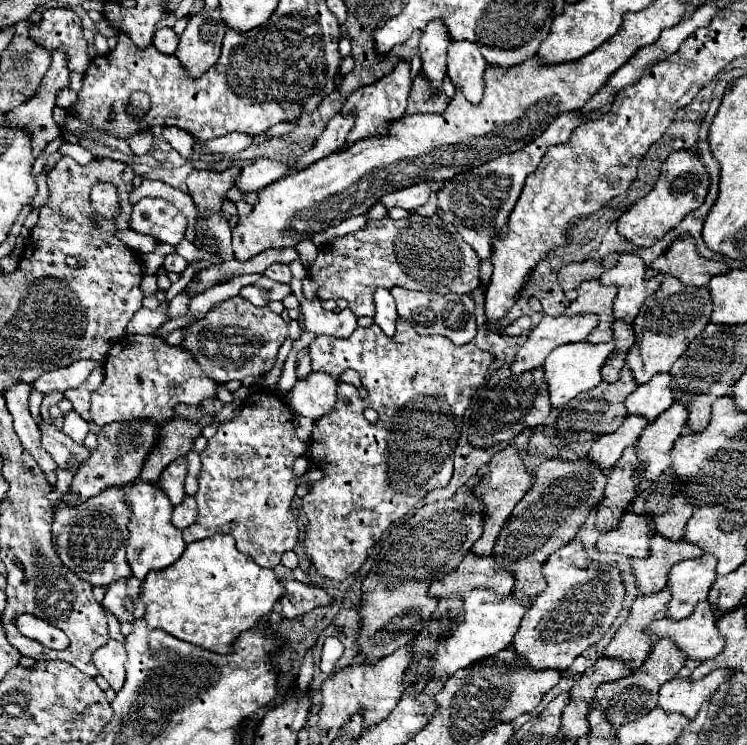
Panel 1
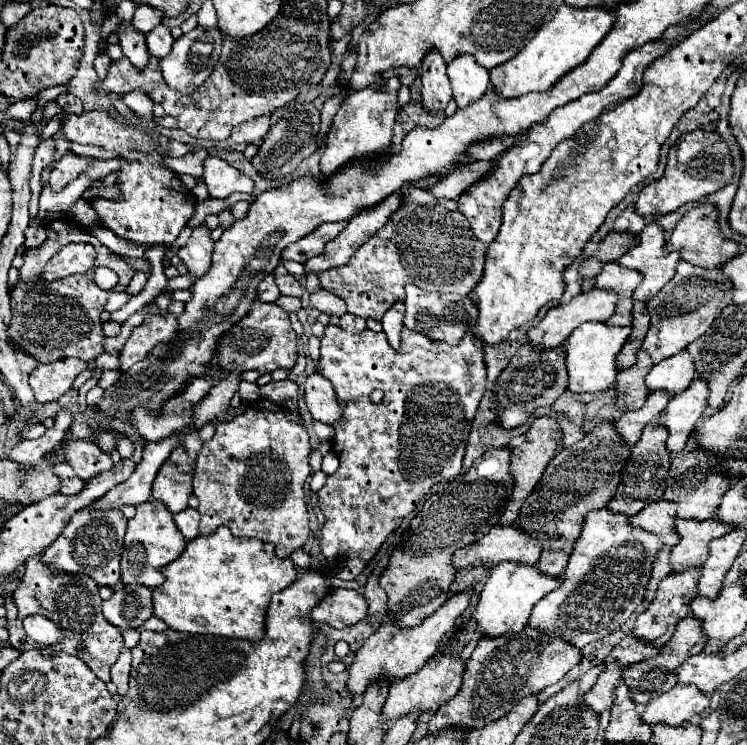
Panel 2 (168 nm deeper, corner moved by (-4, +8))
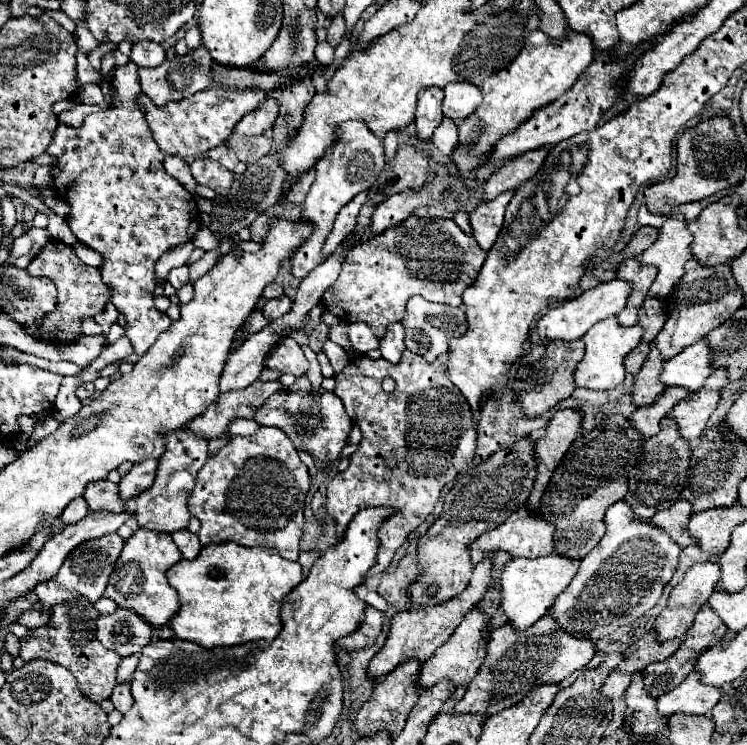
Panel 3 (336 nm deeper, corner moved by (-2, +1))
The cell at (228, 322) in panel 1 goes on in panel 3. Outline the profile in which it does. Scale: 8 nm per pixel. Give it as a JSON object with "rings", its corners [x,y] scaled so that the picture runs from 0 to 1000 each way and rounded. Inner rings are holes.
{"rings":[[[379,451],[357,475],[355,481],[355,494],[368,497],[373,502],[392,502],[392,505],[406,505],[414,497],[414,486],[403,472],[403,464],[390,454]]]}

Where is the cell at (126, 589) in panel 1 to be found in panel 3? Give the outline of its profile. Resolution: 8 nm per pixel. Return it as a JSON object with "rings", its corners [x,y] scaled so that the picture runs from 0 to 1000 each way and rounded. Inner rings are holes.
{"rings":[[[159,813],[151,824],[130,830],[130,856],[141,870],[151,870],[159,881],[189,875],[202,862],[202,838],[175,816]]]}

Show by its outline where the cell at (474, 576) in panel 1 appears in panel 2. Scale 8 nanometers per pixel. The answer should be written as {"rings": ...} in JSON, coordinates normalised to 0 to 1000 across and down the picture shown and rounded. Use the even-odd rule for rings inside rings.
{"rings":[[[663,705],[649,721],[641,726],[612,737],[606,745],[606,758],[612,764],[628,761],[631,756],[665,758],[668,753],[689,753],[716,758],[724,748],[727,732],[705,718],[692,705]]]}

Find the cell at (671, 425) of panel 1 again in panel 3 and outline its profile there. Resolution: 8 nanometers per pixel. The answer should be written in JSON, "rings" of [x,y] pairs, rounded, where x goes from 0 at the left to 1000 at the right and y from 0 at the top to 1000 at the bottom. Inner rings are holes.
{"rings":[[[957,497],[944,510],[941,521],[922,529],[917,537],[906,540],[906,545],[898,550],[896,558],[906,566],[909,585],[914,591],[928,593],[941,583],[949,558],[960,548],[963,523],[971,518],[971,507],[973,507],[971,497]]]}

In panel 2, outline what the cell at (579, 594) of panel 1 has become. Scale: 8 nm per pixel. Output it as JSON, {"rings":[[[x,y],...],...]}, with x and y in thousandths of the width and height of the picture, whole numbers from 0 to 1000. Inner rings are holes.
{"rings":[[[810,681],[791,686],[783,694],[770,740],[762,748],[754,785],[716,812],[708,839],[730,850],[743,850],[775,871],[826,847],[861,809],[874,753],[885,734],[882,721],[845,705],[839,691],[818,689]]]}

